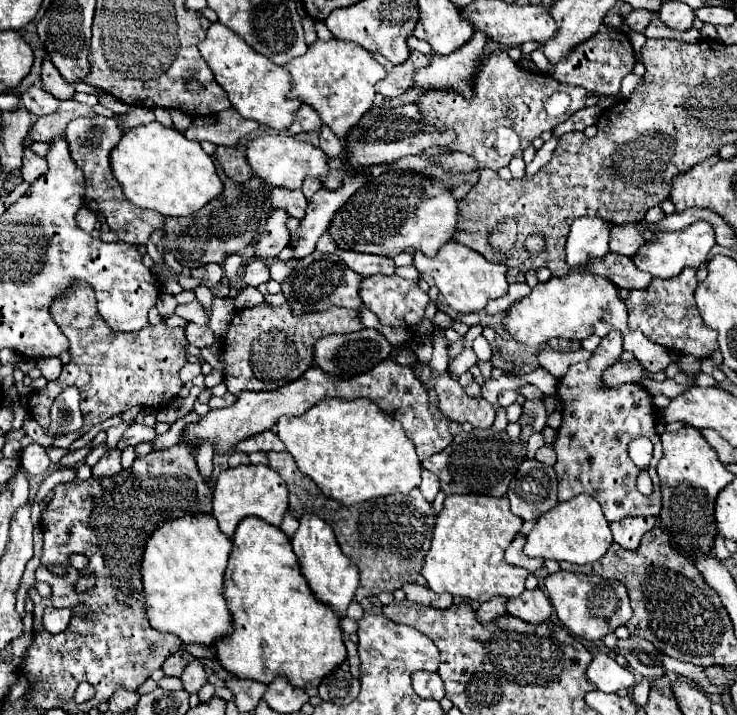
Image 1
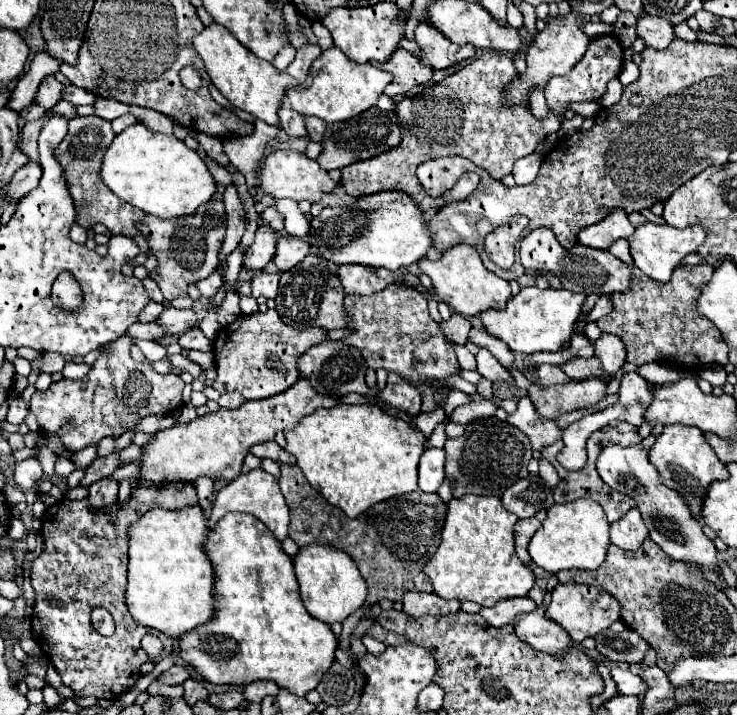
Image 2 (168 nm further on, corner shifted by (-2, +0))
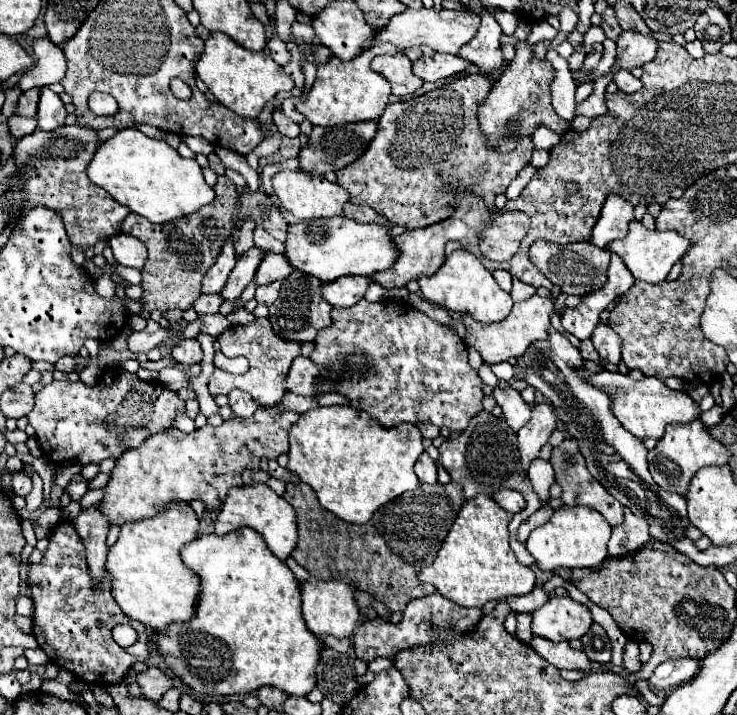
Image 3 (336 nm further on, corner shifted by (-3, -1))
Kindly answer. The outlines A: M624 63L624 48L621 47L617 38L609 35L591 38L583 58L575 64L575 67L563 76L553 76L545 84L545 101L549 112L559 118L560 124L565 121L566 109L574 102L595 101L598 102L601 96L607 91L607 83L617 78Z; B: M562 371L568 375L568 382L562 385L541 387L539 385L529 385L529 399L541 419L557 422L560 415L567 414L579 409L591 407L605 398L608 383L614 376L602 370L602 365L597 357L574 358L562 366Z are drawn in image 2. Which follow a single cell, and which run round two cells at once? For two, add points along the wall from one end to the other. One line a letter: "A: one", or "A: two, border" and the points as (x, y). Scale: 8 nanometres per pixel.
A: one
B: two, border (569, 379), (601, 378), (607, 384)

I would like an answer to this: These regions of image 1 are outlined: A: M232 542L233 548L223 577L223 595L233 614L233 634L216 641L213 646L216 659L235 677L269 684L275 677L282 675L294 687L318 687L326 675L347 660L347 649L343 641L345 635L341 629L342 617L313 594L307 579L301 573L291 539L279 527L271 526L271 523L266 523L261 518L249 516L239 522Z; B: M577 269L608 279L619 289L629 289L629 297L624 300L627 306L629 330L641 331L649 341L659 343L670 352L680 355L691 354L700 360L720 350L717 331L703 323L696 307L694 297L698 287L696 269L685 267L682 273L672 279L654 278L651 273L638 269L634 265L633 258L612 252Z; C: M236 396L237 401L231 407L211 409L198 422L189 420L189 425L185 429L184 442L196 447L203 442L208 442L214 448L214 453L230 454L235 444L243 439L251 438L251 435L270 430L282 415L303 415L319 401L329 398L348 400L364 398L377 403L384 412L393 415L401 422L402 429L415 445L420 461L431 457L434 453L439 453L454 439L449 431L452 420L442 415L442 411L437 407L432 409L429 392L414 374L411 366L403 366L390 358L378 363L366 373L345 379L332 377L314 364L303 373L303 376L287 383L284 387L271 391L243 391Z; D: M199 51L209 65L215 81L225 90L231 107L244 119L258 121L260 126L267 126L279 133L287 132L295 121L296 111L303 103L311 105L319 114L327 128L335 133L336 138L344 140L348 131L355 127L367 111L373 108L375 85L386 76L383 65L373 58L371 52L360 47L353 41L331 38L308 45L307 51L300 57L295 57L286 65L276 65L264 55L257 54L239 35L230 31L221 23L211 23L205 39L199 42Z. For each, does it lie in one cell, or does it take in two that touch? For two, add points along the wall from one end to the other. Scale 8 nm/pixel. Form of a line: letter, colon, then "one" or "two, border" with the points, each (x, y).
A: one
B: two, border (653, 277), (645, 287), (634, 288), (629, 291)
C: one
D: two, border (284, 65), (291, 84), (287, 96), (303, 102)

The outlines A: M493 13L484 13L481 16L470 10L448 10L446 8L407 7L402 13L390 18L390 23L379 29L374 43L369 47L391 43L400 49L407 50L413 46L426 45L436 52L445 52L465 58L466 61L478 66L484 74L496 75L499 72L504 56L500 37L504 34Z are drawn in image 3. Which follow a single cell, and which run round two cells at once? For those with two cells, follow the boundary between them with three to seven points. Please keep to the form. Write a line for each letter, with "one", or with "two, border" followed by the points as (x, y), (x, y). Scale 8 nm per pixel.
A: two, border (481, 16), (476, 33), (457, 54)

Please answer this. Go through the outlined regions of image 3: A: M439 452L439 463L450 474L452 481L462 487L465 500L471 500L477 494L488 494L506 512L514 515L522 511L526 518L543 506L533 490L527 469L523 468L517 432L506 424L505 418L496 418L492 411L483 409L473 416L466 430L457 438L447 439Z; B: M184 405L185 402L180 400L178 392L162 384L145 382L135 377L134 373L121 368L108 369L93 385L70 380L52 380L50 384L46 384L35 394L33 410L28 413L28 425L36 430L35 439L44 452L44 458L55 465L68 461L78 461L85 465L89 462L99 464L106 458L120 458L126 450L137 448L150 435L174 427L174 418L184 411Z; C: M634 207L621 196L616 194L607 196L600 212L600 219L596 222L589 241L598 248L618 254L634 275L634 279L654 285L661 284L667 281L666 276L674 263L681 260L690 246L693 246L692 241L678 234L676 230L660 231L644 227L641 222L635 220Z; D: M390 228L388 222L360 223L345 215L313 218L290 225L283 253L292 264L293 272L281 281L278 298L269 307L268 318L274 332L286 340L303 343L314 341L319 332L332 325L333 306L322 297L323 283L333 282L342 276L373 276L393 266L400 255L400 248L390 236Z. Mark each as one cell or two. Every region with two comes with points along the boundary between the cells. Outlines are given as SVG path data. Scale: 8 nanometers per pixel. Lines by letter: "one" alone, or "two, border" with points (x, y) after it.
A: two, border (491, 497), (501, 489), (515, 489), (525, 500), (523, 510)
B: one
C: two, border (634, 218), (628, 225), (628, 230), (624, 237), (615, 239), (607, 248)
D: two, border (293, 269), (296, 268), (315, 275), (322, 283)

